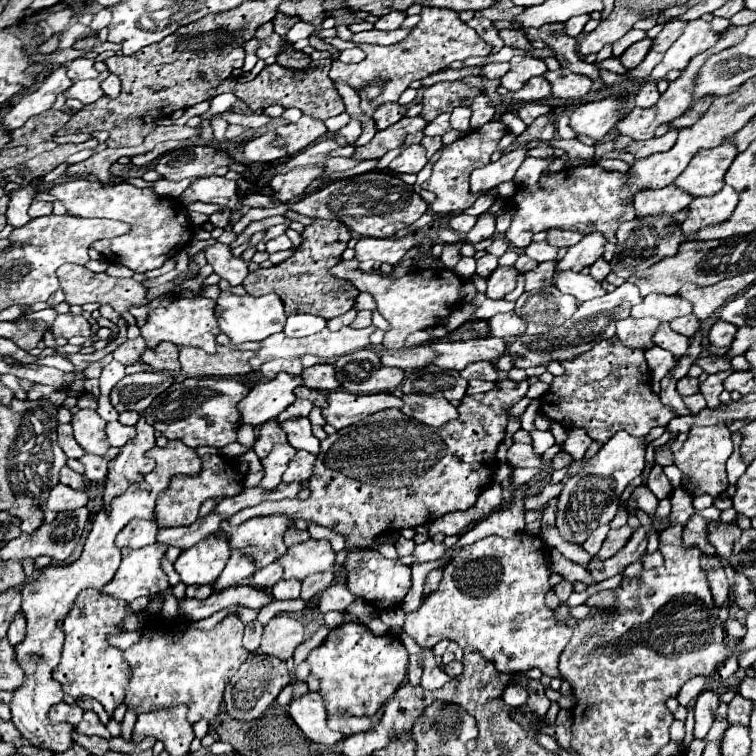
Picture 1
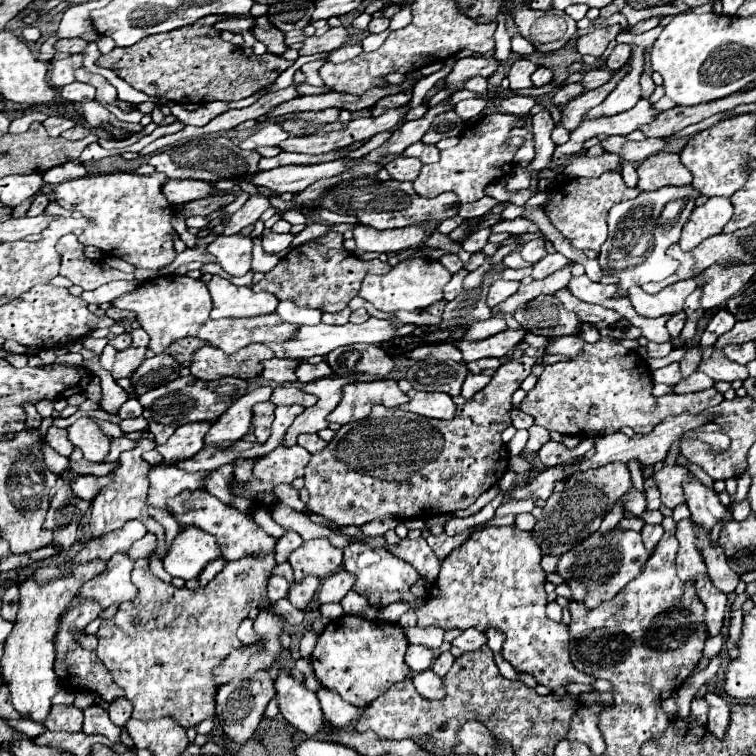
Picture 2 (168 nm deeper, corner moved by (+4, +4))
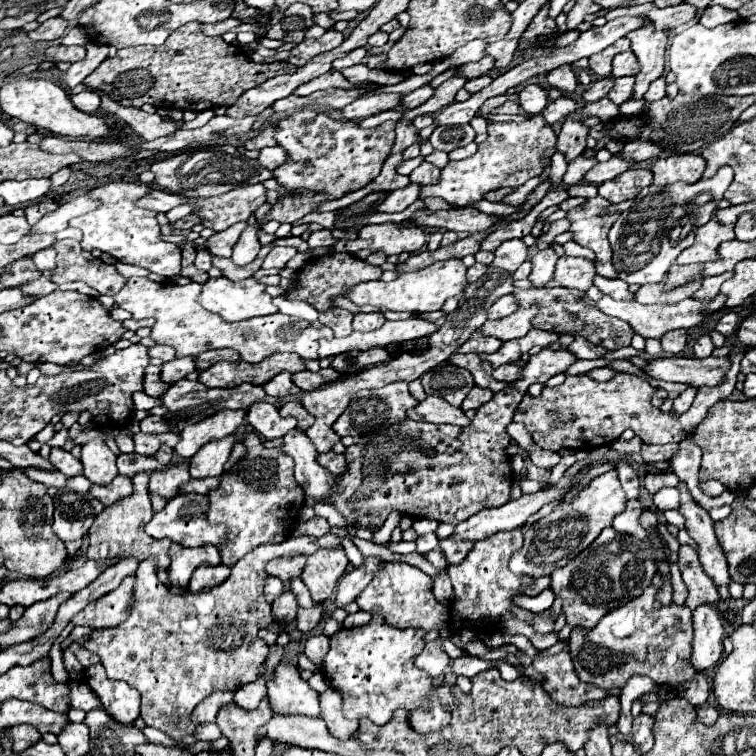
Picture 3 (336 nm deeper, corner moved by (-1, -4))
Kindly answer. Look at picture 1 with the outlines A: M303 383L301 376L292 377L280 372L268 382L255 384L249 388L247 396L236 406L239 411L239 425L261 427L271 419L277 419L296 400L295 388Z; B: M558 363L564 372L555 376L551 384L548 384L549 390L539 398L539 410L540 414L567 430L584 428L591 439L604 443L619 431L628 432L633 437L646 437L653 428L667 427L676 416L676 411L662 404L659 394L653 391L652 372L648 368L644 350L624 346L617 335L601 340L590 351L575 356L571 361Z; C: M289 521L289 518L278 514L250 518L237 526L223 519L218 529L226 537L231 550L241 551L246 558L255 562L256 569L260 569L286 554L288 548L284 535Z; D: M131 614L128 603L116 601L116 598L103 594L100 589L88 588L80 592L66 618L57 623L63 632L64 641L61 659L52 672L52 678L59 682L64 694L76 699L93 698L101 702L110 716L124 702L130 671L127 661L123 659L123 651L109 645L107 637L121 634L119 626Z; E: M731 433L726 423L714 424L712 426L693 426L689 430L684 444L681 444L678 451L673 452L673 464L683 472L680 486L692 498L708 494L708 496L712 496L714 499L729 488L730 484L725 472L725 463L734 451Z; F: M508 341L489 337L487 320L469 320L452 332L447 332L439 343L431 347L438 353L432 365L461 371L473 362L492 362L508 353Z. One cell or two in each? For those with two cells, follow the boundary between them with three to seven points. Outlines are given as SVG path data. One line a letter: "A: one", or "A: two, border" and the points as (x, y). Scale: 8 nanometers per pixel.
A: one
B: one
C: one
D: one
E: one
F: two, border (488, 337), (480, 336), (465, 340), (442, 341)

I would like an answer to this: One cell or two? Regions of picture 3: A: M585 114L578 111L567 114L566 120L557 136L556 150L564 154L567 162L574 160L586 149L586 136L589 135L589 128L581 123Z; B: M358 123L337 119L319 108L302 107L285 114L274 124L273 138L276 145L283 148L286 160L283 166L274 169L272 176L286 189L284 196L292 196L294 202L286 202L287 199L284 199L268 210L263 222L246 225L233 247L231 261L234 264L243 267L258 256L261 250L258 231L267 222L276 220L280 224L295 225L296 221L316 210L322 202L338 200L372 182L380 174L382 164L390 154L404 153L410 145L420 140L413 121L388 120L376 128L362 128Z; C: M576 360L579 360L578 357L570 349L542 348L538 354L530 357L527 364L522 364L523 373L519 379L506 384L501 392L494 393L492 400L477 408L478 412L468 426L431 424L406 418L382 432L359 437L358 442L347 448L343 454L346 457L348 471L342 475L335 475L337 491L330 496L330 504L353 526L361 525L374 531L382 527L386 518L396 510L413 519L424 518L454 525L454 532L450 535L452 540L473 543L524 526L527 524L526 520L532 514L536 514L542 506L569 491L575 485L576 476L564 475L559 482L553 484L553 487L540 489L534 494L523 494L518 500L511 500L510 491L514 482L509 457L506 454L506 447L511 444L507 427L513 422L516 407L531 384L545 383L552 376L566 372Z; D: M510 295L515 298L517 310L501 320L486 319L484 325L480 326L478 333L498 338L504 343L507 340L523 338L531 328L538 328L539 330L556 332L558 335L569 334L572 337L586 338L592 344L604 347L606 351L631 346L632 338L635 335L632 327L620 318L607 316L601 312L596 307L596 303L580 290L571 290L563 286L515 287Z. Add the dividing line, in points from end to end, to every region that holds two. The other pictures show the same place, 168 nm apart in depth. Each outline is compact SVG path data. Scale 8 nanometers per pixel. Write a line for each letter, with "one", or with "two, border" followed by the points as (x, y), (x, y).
A: one
B: two, border (396, 122), (394, 138), (391, 153)
C: two, border (511, 500), (502, 505), (484, 508), (454, 525)
D: two, border (517, 309), (530, 305), (536, 307), (537, 311), (530, 320), (532, 327)

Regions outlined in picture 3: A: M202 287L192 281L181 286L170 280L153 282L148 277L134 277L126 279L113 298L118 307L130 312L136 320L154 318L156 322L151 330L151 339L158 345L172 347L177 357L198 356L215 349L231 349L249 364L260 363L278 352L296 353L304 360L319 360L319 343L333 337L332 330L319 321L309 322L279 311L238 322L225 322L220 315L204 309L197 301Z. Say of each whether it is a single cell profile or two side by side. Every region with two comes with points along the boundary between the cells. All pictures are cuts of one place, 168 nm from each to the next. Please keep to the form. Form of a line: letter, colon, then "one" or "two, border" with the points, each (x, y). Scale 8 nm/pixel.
A: one

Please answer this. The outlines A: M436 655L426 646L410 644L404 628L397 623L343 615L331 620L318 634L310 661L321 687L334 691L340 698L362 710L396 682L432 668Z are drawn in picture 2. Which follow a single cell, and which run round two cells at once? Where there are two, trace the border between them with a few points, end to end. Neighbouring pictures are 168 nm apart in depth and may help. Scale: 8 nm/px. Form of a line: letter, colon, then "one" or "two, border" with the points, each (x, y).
A: two, border (409, 643), (403, 659), (411, 674)

